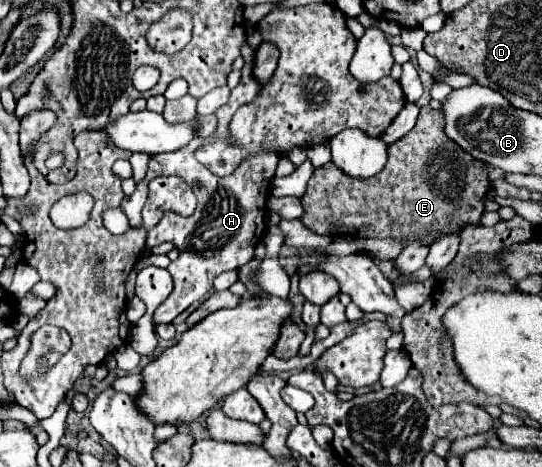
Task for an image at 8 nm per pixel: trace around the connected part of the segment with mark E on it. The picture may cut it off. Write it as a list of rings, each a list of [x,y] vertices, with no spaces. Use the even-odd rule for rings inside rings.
[[[421,107],[415,127],[413,127],[405,137],[401,137],[399,141],[395,141],[393,145],[389,145],[389,161],[387,161],[387,165],[383,167],[383,171],[381,171],[379,175],[369,177],[369,179],[353,179],[353,177],[345,175],[343,171],[339,171],[333,163],[323,165],[323,167],[317,169],[317,171],[313,173],[313,177],[309,179],[307,193],[305,193],[305,197],[301,199],[303,209],[305,209],[305,215],[301,217],[301,221],[303,221],[311,231],[321,233],[321,235],[351,235],[351,237],[369,237],[369,239],[371,239],[371,237],[373,237],[373,239],[407,239],[409,235],[417,235],[419,241],[425,243],[425,245],[433,245],[441,235],[459,235],[459,231],[461,231],[463,227],[467,227],[467,225],[479,225],[481,215],[483,215],[483,211],[485,211],[487,193],[489,193],[489,189],[491,189],[491,185],[489,185],[489,171],[487,171],[485,163],[477,161],[477,159],[471,157],[467,151],[463,151],[455,141],[451,141],[451,139],[445,135],[443,127],[445,127],[445,121],[443,121],[443,113],[441,113],[441,111],[435,111],[435,109],[431,109],[431,107]]]

